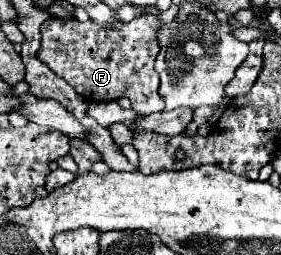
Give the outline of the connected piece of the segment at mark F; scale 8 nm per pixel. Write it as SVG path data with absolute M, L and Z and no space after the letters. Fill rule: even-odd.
M50 16L42 24L42 46L38 50L38 58L52 72L56 72L56 76L64 78L78 94L82 94L82 98L106 100L106 102L118 100L118 98L130 98L132 110L136 114L148 116L148 114L164 110L164 102L158 96L158 82L160 80L154 70L154 60L160 52L158 40L156 40L156 28L158 28L156 16L140 16L140 18L134 18L130 24L116 22L116 24L112 24L112 28L100 28L98 24L92 24L92 20L78 22L76 18L62 20L62 18Z

